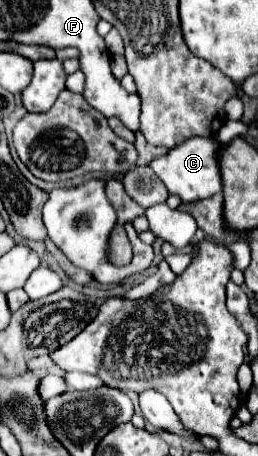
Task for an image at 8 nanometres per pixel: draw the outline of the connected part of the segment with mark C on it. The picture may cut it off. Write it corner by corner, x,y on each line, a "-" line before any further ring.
193,137
185,143
167,151
167,155
157,157
149,163
155,175
165,183
171,195
177,195
181,203
195,203
203,197
221,193
221,179
217,171
217,149
221,143
215,137

